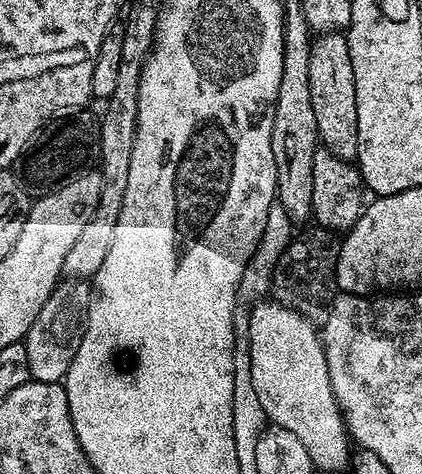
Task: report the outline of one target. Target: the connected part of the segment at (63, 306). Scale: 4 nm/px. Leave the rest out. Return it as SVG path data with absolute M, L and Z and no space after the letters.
M69 277L58 283L23 340L30 380L39 383L61 383L64 380L67 369L71 369L71 361L75 361L75 353L79 353L92 304L93 287L86 280Z

